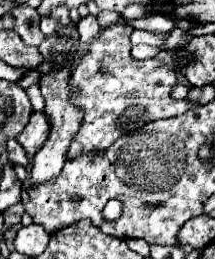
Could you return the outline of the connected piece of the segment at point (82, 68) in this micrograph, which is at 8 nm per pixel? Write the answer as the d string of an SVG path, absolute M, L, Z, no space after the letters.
M109 25L107 29L101 29L99 35L89 45L89 51L81 59L81 63L75 67L71 75L71 83L79 87L79 93L73 97L73 101L83 107L85 117L83 125L77 131L69 157L91 153L93 149L105 149L107 145L115 143L119 135L127 135L149 121L167 119L181 115L183 111L193 109L189 101L171 99L171 89L175 87L175 69L173 69L173 57L169 53L169 61L163 57L137 61L131 57L131 41L129 35L133 33L133 27L129 25Z

